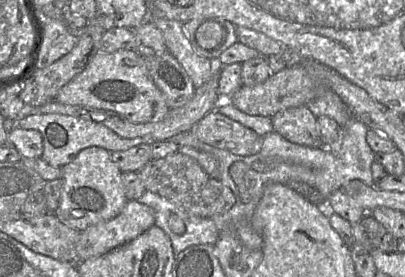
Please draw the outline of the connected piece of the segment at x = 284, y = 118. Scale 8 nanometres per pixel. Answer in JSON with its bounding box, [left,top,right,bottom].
[271,106,321,147]

